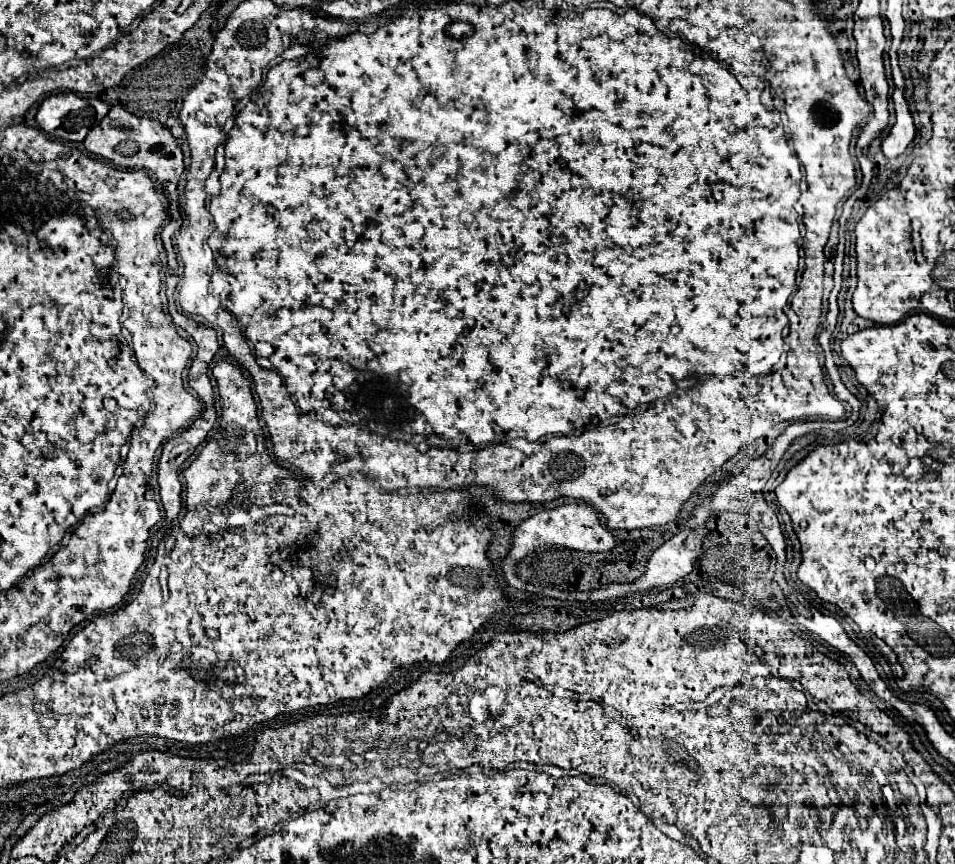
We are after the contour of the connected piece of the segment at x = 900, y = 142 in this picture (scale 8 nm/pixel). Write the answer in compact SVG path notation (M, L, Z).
M904 99L896 101L896 123L892 125L890 133L884 137L880 149L886 157L896 157L900 153L904 153L908 149L908 145L912 143L916 133L912 115L908 111L908 105Z

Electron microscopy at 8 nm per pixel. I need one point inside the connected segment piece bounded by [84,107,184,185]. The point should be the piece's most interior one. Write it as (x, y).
(123, 139)

